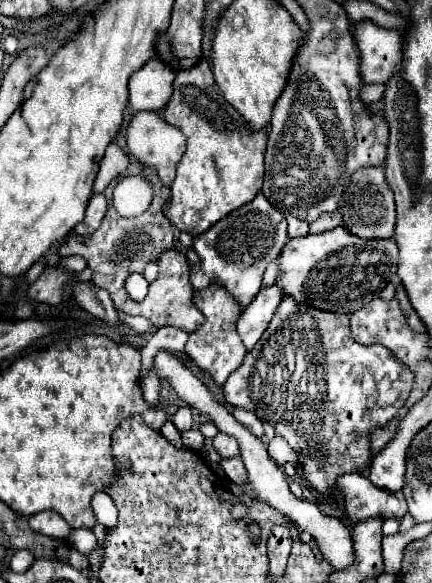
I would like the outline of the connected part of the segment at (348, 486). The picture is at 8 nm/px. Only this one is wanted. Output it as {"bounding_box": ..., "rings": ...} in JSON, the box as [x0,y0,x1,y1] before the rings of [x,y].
{"bounding_box":[337,473,407,527],"rings":[[[349,473],[339,477],[337,487],[345,495],[345,511],[347,511],[347,527],[353,527],[359,521],[365,521],[369,517],[383,515],[385,519],[397,517],[401,519],[403,513],[407,513],[407,503],[403,491],[399,493],[387,493],[383,489],[377,489],[367,481],[361,473]]]}

